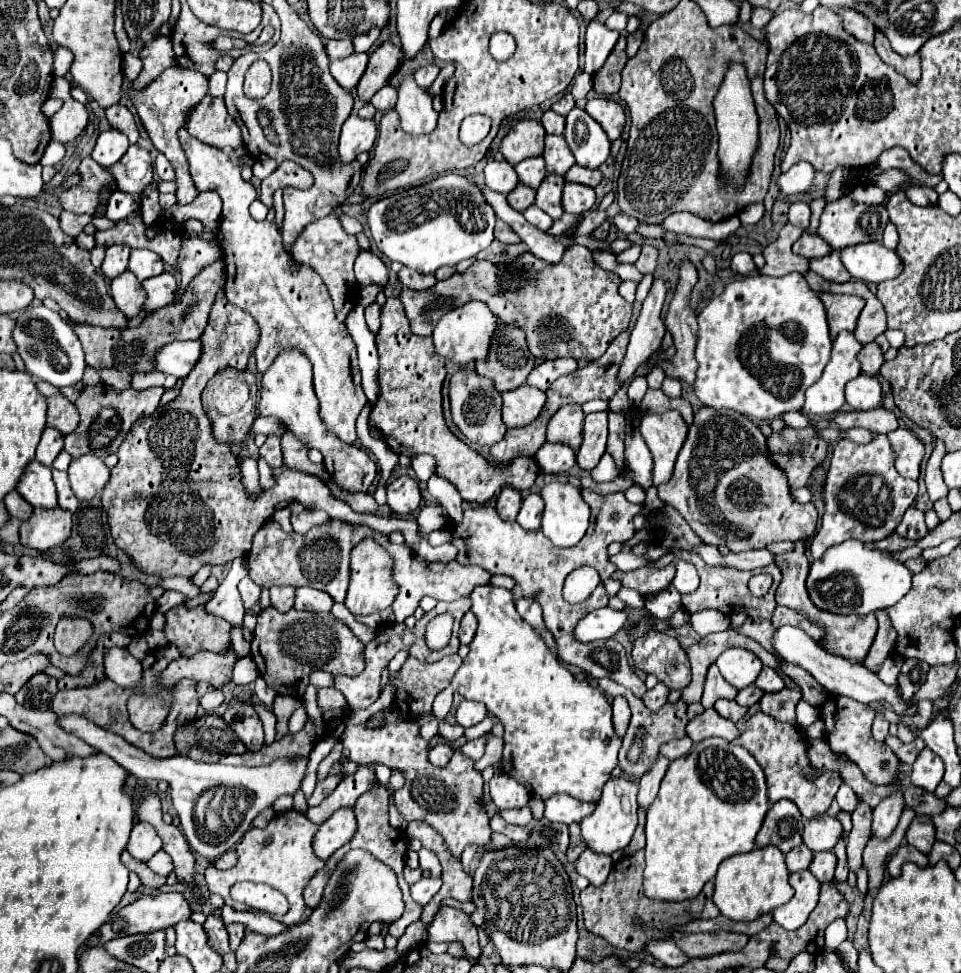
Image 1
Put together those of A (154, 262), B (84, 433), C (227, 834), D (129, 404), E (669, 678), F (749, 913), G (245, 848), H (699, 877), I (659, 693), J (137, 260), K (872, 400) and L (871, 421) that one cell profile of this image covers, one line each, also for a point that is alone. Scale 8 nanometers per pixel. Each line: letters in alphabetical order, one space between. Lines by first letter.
A J
B D
C
E
F
G
H
I
K
L

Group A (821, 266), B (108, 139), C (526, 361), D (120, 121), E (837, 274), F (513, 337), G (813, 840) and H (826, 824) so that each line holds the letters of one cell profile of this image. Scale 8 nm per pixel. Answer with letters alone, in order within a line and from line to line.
A E
B
C F
D
G H

